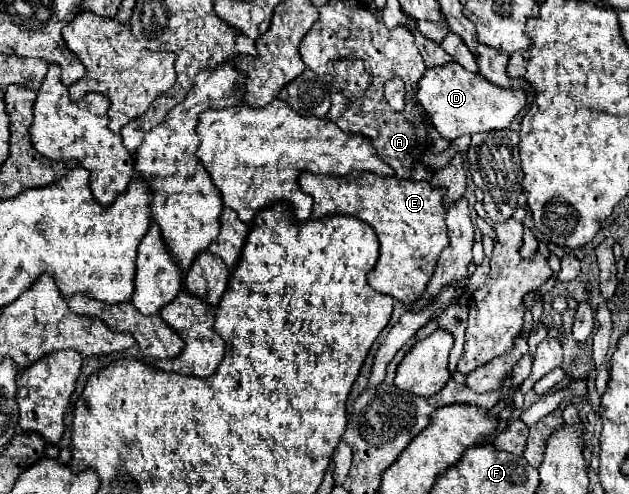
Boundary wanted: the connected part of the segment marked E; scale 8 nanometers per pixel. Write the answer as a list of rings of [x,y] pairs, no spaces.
[[[310,171],[300,173],[298,185],[304,193],[308,193],[314,199],[314,211],[310,213],[312,219],[344,213],[344,215],[362,219],[376,231],[378,241],[380,241],[380,259],[378,259],[376,267],[368,273],[368,285],[374,291],[390,295],[390,297],[402,301],[404,305],[412,305],[414,301],[418,301],[424,295],[426,285],[436,267],[436,261],[440,257],[440,251],[448,245],[446,223],[444,223],[446,209],[442,207],[444,191],[440,187],[432,187],[428,181],[380,177],[374,173],[354,173],[354,175],[346,175],[346,177],[336,177],[336,175],[316,175]]]

